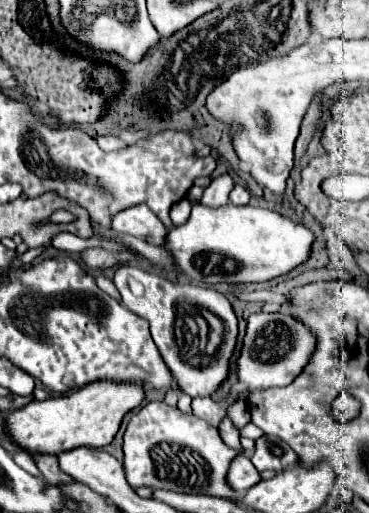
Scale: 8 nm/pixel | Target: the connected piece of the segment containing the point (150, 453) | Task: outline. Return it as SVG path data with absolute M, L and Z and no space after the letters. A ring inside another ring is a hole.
M149 402L135 412L123 436L125 478L137 486L161 488L183 494L217 494L225 496L225 474L235 450L227 448L217 428L187 416L165 402Z

